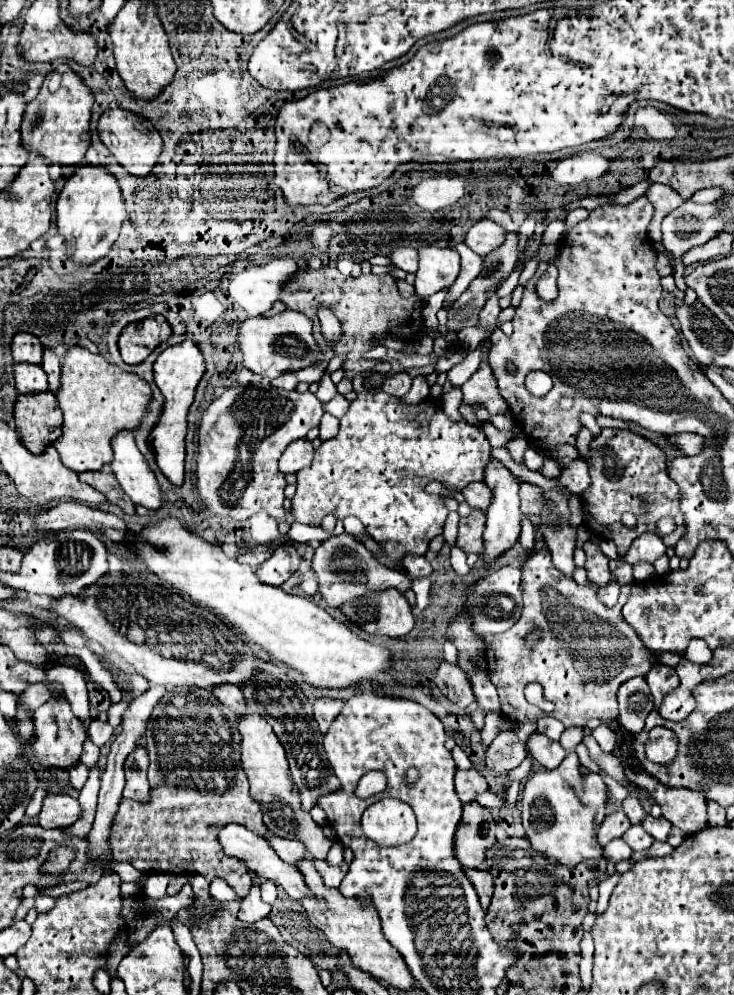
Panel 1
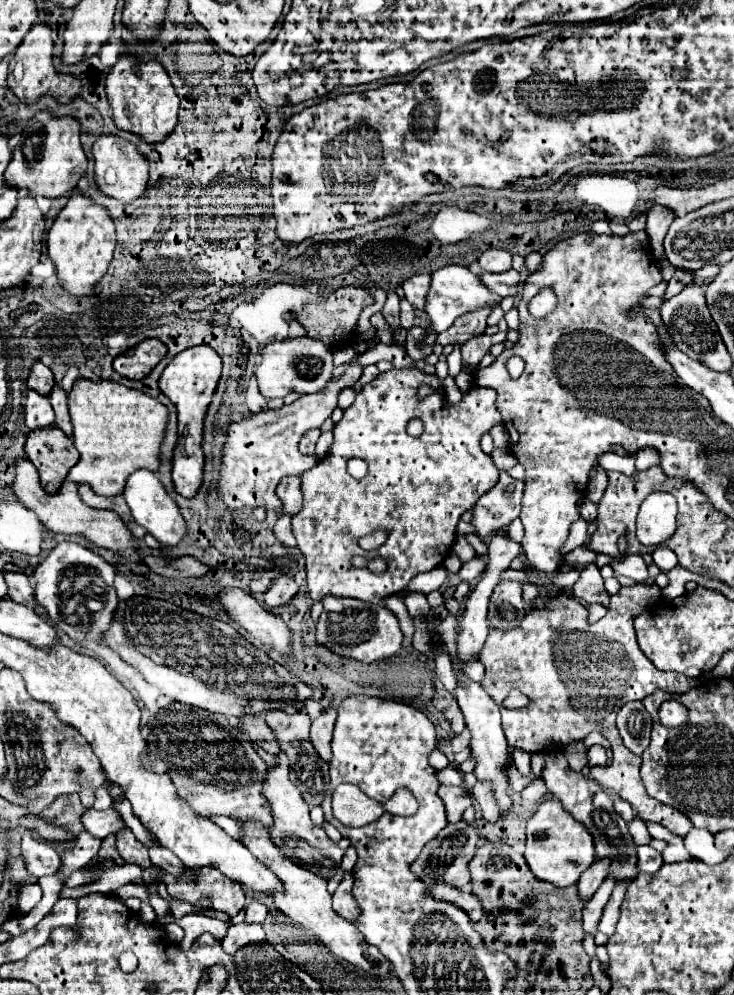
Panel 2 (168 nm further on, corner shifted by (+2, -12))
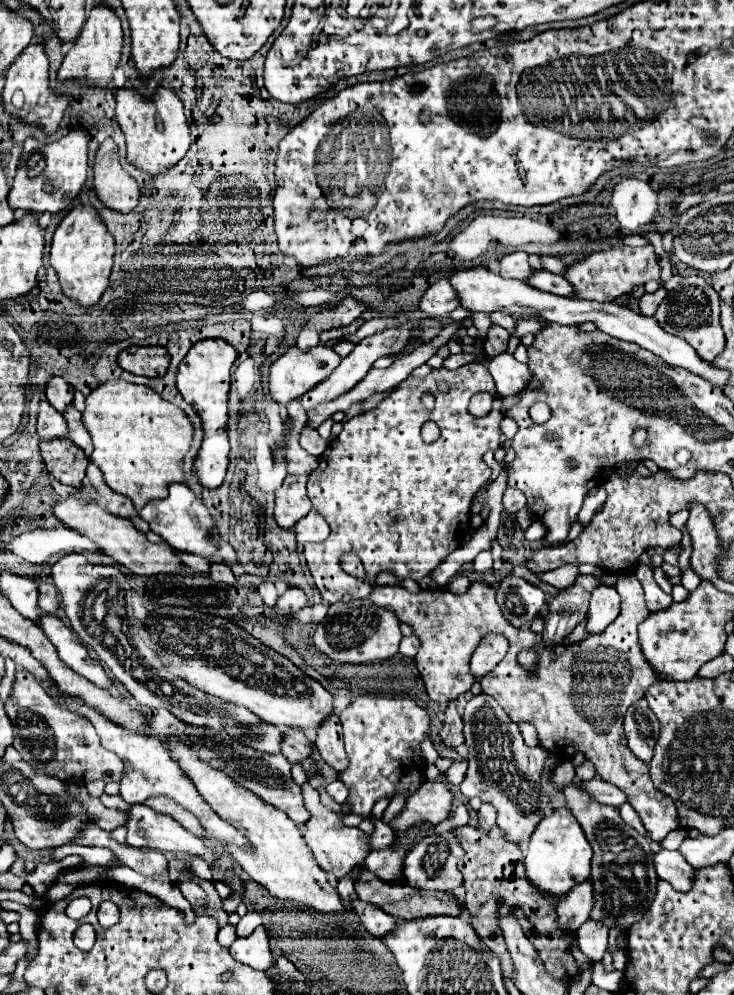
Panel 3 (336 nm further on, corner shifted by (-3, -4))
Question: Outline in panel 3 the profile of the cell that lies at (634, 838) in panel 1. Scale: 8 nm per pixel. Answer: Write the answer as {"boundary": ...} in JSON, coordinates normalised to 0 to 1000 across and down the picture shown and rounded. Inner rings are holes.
{"boundary":[[[899,854],[891,858],[891,870],[896,882],[910,884],[924,896],[943,892],[943,880],[948,880],[948,874],[932,864],[926,856]]]}

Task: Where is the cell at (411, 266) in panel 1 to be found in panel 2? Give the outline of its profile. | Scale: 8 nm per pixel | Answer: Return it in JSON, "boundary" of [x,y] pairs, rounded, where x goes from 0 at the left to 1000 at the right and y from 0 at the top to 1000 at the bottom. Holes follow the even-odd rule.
{"boundary":[[[565,275],[549,283],[549,293],[552,293],[552,299],[557,302],[557,306],[576,312],[584,283],[587,283],[584,275]]]}

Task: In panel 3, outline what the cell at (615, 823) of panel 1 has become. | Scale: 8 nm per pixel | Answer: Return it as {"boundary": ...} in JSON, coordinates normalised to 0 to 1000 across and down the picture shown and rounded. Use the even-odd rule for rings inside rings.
{"boundary":[[[798,884],[757,911],[760,933],[774,939],[785,939],[787,933],[801,925],[807,915],[807,886]]]}

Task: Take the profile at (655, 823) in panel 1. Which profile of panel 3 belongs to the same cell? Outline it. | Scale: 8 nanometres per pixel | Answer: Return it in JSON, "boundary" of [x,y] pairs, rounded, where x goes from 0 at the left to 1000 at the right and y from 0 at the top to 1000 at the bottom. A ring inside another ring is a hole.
{"boundary":[[[850,806],[847,810],[842,810],[839,812],[842,816],[845,816],[845,820],[847,820],[847,824],[856,828],[856,830],[861,830],[864,834],[869,834],[872,838],[880,838],[880,834],[877,834],[877,828],[872,826],[872,822],[869,822],[869,818],[864,816],[864,812],[856,808],[856,806]]]}

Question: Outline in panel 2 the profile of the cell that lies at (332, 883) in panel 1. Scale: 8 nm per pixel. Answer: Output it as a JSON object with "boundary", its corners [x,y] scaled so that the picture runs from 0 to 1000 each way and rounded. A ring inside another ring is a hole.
{"boundary":[[[470,876],[462,892],[454,898],[454,915],[473,925],[484,925],[489,919],[486,909],[478,901],[478,890],[481,890],[481,880],[478,880],[478,876]]]}

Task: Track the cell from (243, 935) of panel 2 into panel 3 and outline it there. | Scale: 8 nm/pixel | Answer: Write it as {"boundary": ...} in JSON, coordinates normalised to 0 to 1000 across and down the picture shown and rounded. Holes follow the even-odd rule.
{"boundary":[[[351,931],[338,943],[324,943],[313,951],[313,959],[330,969],[362,977],[371,971],[371,959],[365,953],[365,939],[360,931]]]}

